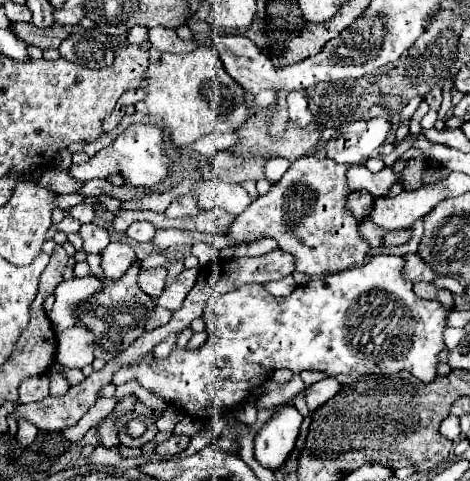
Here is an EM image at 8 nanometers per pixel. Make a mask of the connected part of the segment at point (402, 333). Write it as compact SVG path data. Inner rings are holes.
M376 255L362 265L296 287L288 297L274 297L258 283L240 287L224 297L212 297L202 315L207 332L202 347L174 349L166 359L150 355L150 359L144 359L138 365L126 365L116 371L112 383L124 385L128 381L138 381L142 387L172 401L178 409L184 409L184 413L190 415L202 415L208 405L226 411L244 403L254 387L268 381L274 369L282 367L292 369L294 373L318 369L326 371L330 377L336 377L338 373L366 375L410 371L414 377L428 383L436 377L436 355L444 349L442 329L446 327L448 311L442 309L440 303L416 297L412 283L402 279L402 265L402 257Z

